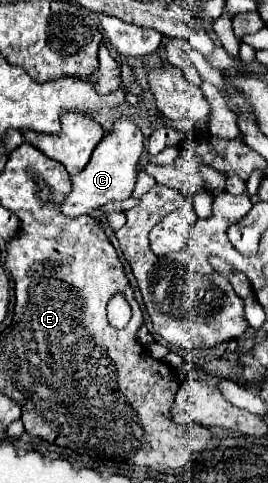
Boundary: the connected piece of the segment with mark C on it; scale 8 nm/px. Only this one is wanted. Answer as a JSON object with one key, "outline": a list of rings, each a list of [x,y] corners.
{"outline":[[[118,119],[114,123],[114,131],[104,135],[104,139],[94,149],[88,165],[78,173],[72,175],[72,191],[60,205],[60,211],[68,217],[88,215],[92,209],[98,209],[110,201],[122,201],[132,195],[136,175],[138,175],[138,161],[144,151],[144,135],[130,119]]]}

